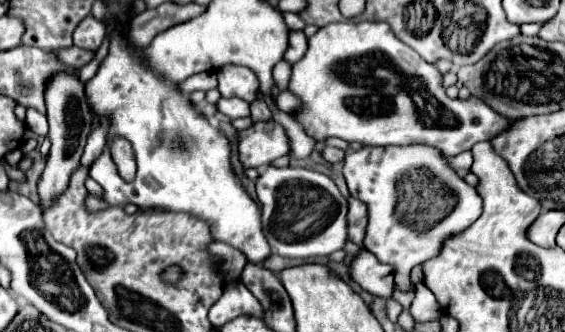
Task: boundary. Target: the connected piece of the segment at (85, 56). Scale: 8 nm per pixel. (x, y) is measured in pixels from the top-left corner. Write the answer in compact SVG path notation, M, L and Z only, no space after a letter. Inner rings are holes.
M71 45L71 47L67 47L67 49L57 49L57 51L53 51L53 55L55 55L63 65L73 67L73 69L81 69L83 65L91 63L93 57L95 57L93 51L87 51L87 49L75 47L75 45Z

